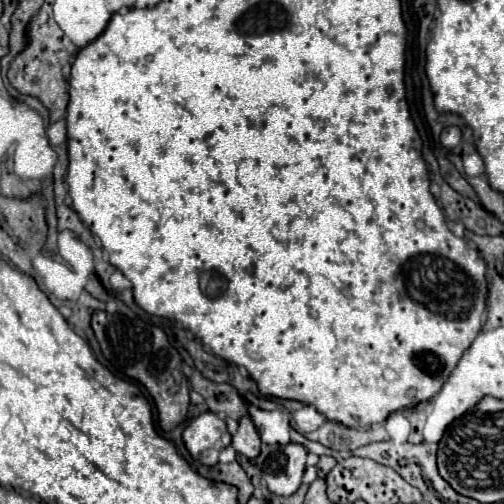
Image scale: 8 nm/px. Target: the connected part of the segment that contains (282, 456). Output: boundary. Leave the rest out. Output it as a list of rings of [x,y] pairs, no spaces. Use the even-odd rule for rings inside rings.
[[[285,444],[285,446],[261,446],[261,454],[257,458],[257,466],[263,472],[263,480],[267,482],[269,492],[279,496],[291,496],[301,486],[303,470],[305,470],[307,450],[301,444]]]

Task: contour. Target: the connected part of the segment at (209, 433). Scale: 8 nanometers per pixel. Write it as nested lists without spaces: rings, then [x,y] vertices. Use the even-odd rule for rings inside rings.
[[[203,412],[183,430],[183,442],[189,454],[205,466],[215,466],[221,450],[231,444],[232,436],[225,422],[213,414]]]

